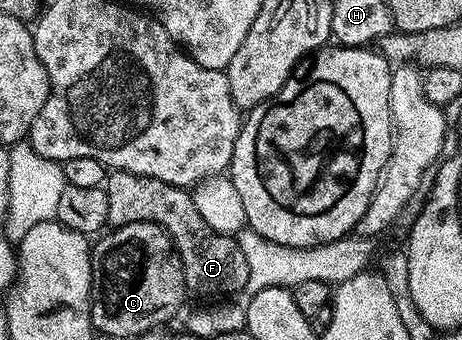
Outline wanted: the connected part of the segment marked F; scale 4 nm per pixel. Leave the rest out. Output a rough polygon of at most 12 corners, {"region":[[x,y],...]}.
{"region":[[111,171],[108,224],[155,223],[188,292],[235,297],[249,265],[190,190]]}

